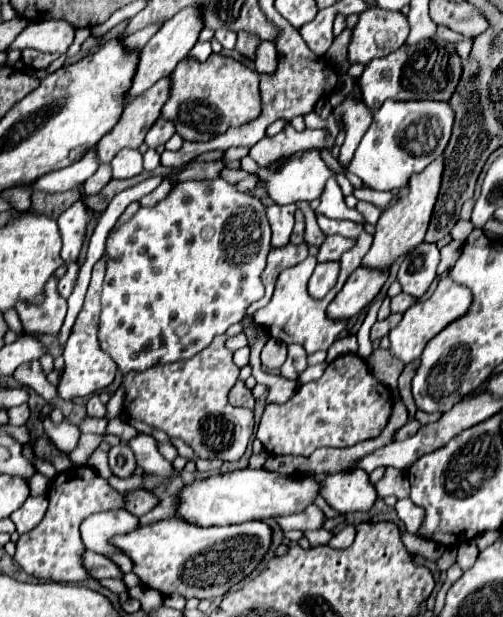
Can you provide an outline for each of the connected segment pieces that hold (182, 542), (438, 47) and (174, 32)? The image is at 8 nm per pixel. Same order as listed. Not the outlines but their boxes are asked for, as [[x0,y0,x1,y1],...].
[[110,518,270,600],[360,38,462,112],[128,8,202,100]]

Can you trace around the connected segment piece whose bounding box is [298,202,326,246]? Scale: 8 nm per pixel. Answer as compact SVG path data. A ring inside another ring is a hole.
M298 202L298 208L304 212L306 216L306 244L314 244L314 246L322 246L322 242L326 240L326 236L320 232L318 224L316 224L316 214L314 210L310 210L308 202Z

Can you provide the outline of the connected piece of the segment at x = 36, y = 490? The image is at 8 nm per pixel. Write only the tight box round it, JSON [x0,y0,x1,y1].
[28,473,51,496]

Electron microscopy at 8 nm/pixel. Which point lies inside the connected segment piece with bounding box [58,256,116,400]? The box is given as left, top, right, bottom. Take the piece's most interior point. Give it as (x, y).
(87, 370)

